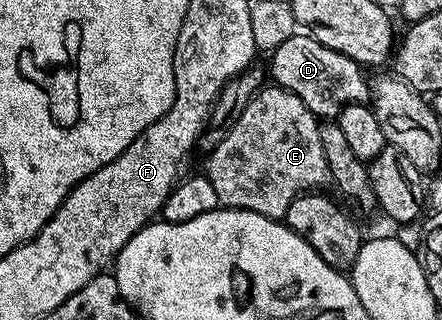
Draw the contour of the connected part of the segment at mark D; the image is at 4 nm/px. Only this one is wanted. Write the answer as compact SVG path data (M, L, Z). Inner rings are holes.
M296 33L292 37L288 37L288 41L284 41L284 45L269 52L268 59L270 59L269 78L271 75L274 78L271 80L277 86L296 93L296 97L300 97L300 101L304 101L304 105L308 105L308 109L312 114L317 115L319 120L337 120L338 114L348 105L366 103L371 98L372 83L369 78L366 80L367 72L362 64L352 61L344 53L336 53L336 49L328 49L328 45L320 45L320 41L316 41L308 34Z

